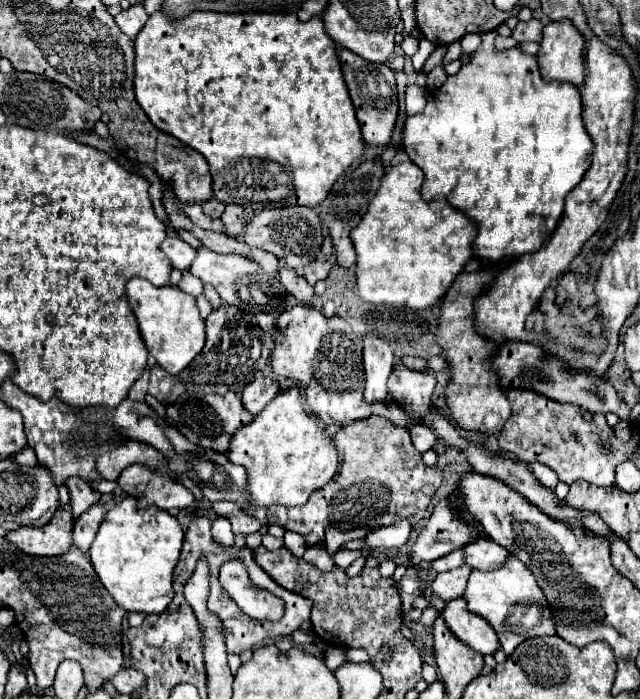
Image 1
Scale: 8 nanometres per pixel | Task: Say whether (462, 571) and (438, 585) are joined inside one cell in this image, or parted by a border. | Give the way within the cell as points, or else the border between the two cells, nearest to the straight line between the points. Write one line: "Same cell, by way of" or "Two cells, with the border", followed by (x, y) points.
Same cell, by way of (453, 579)

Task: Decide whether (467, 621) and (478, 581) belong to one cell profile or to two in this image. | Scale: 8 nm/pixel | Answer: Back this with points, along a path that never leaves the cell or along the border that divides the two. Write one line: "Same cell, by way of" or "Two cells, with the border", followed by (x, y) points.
Two cells, with the border (463, 597), (467, 600), (468, 611), (482, 616), (491, 624), (498, 636), (500, 648)

